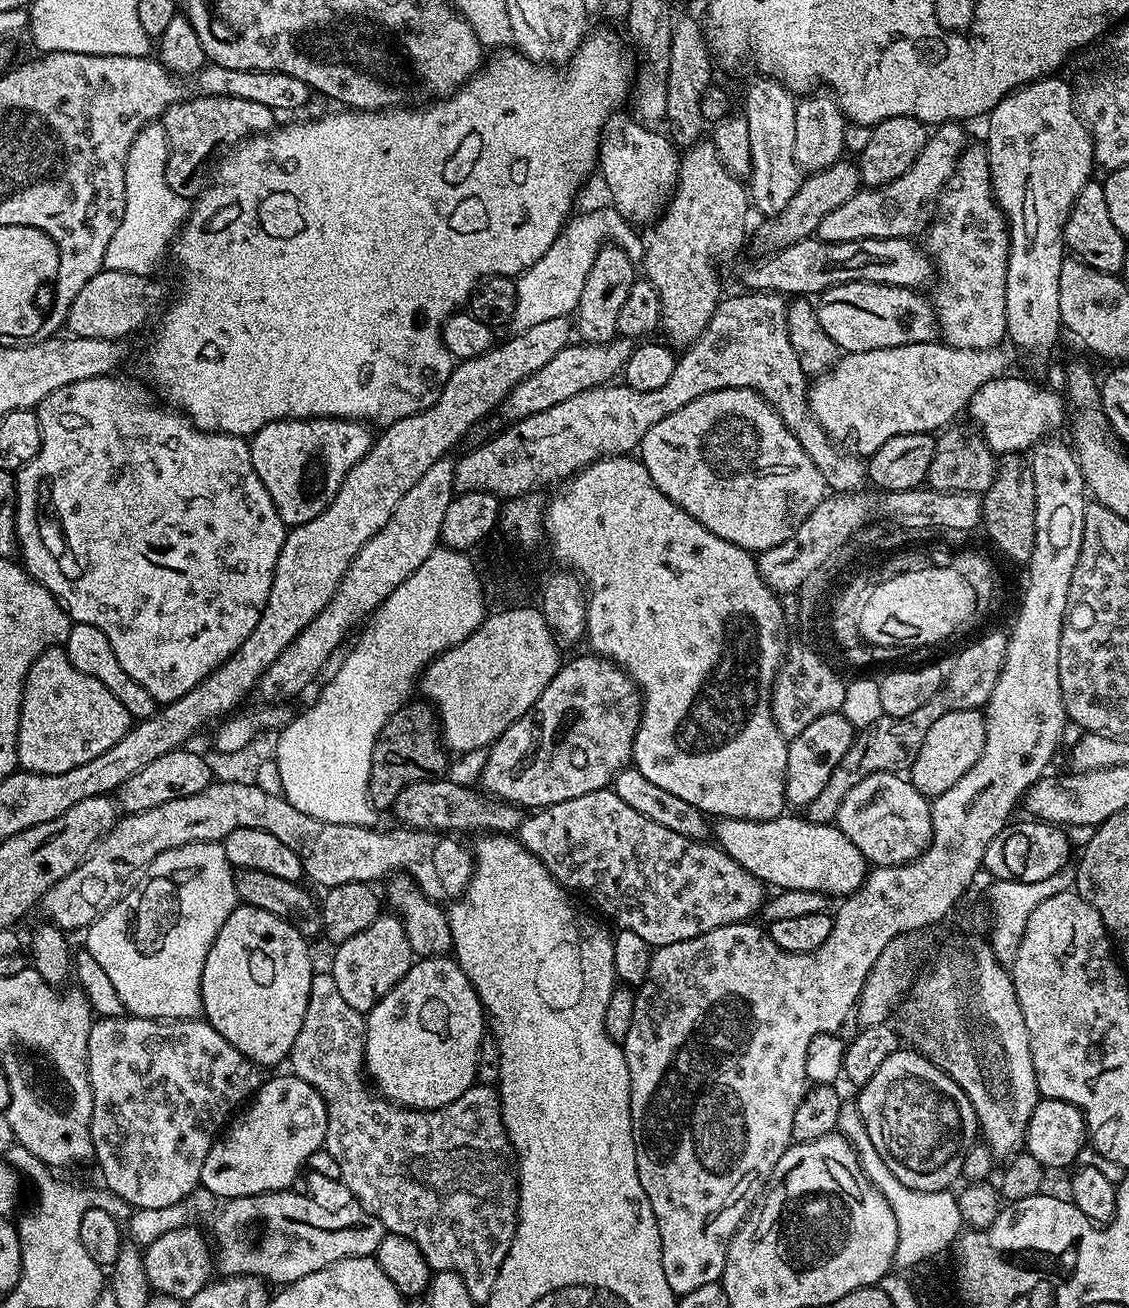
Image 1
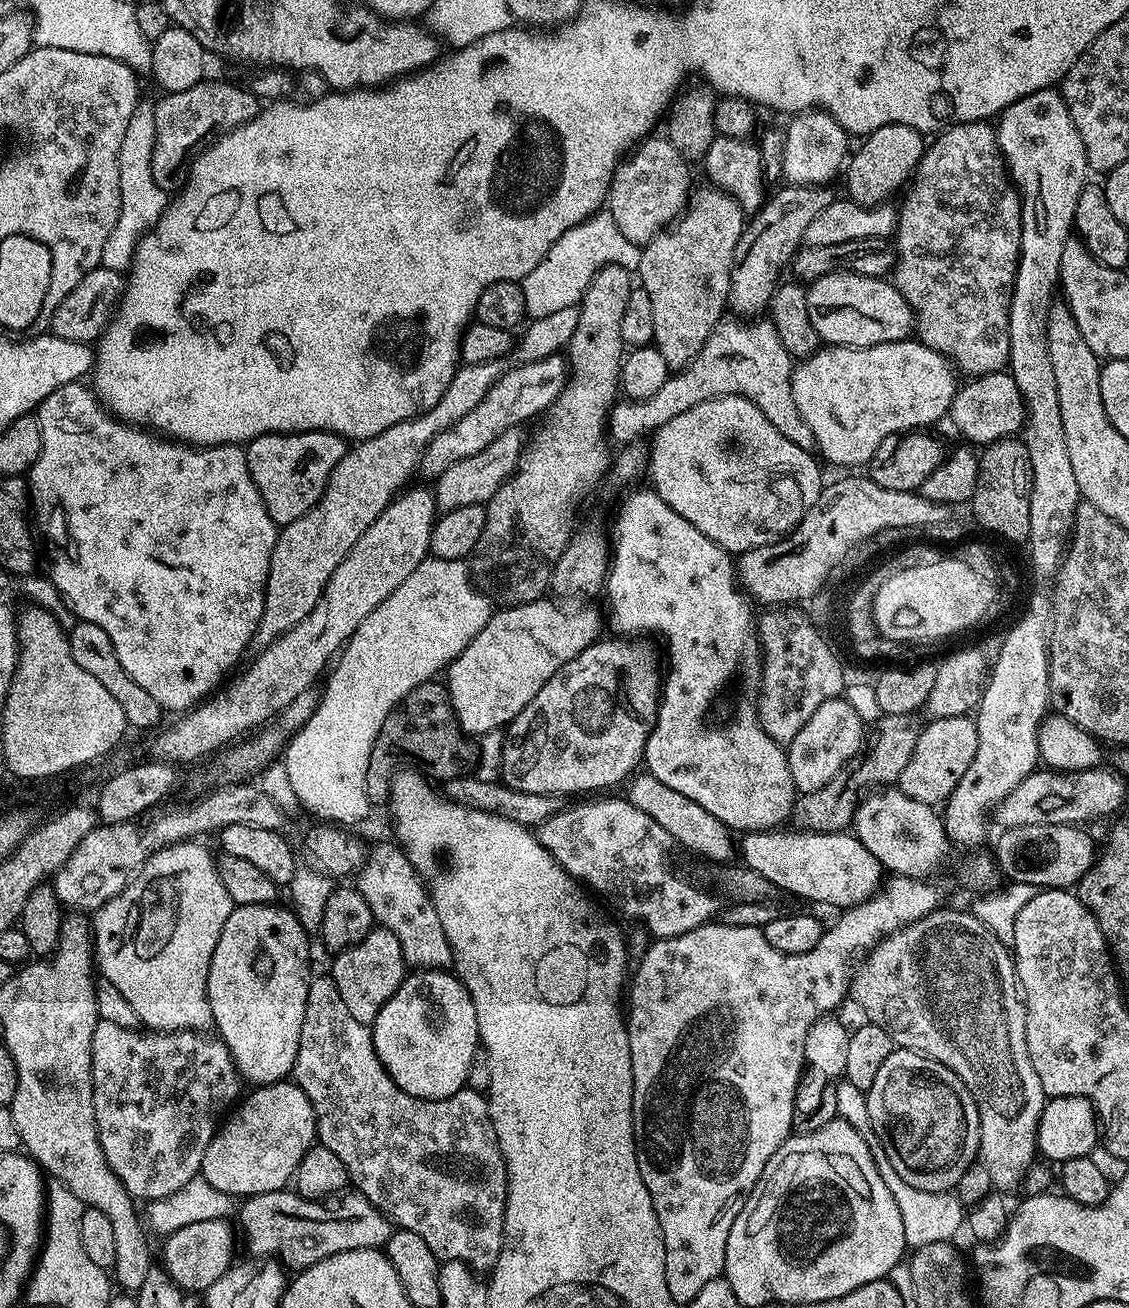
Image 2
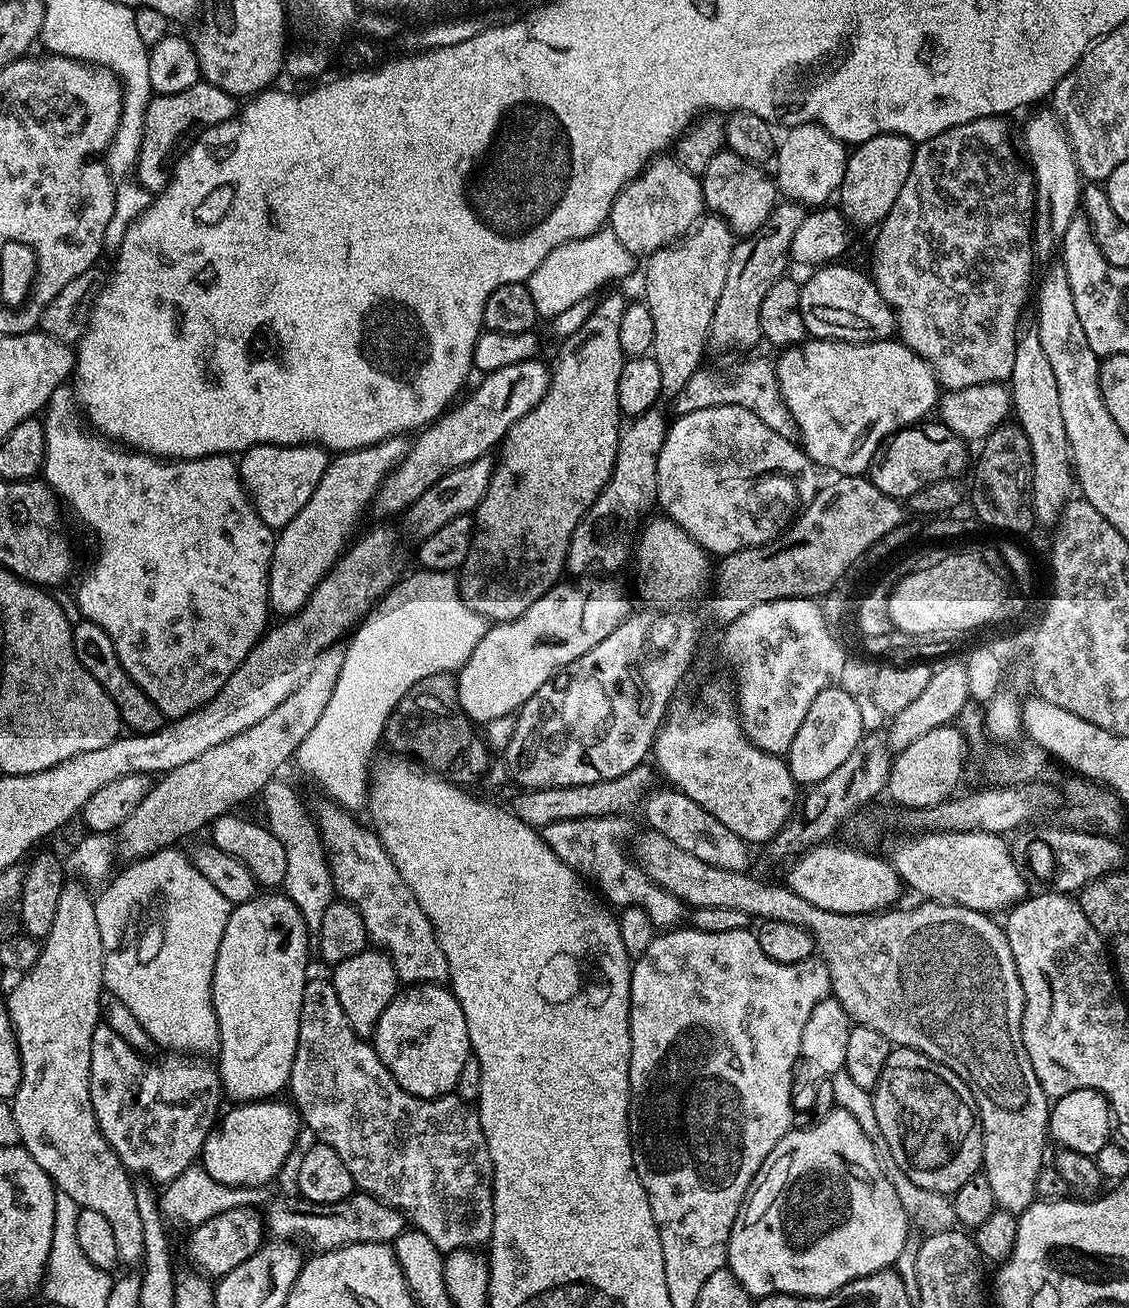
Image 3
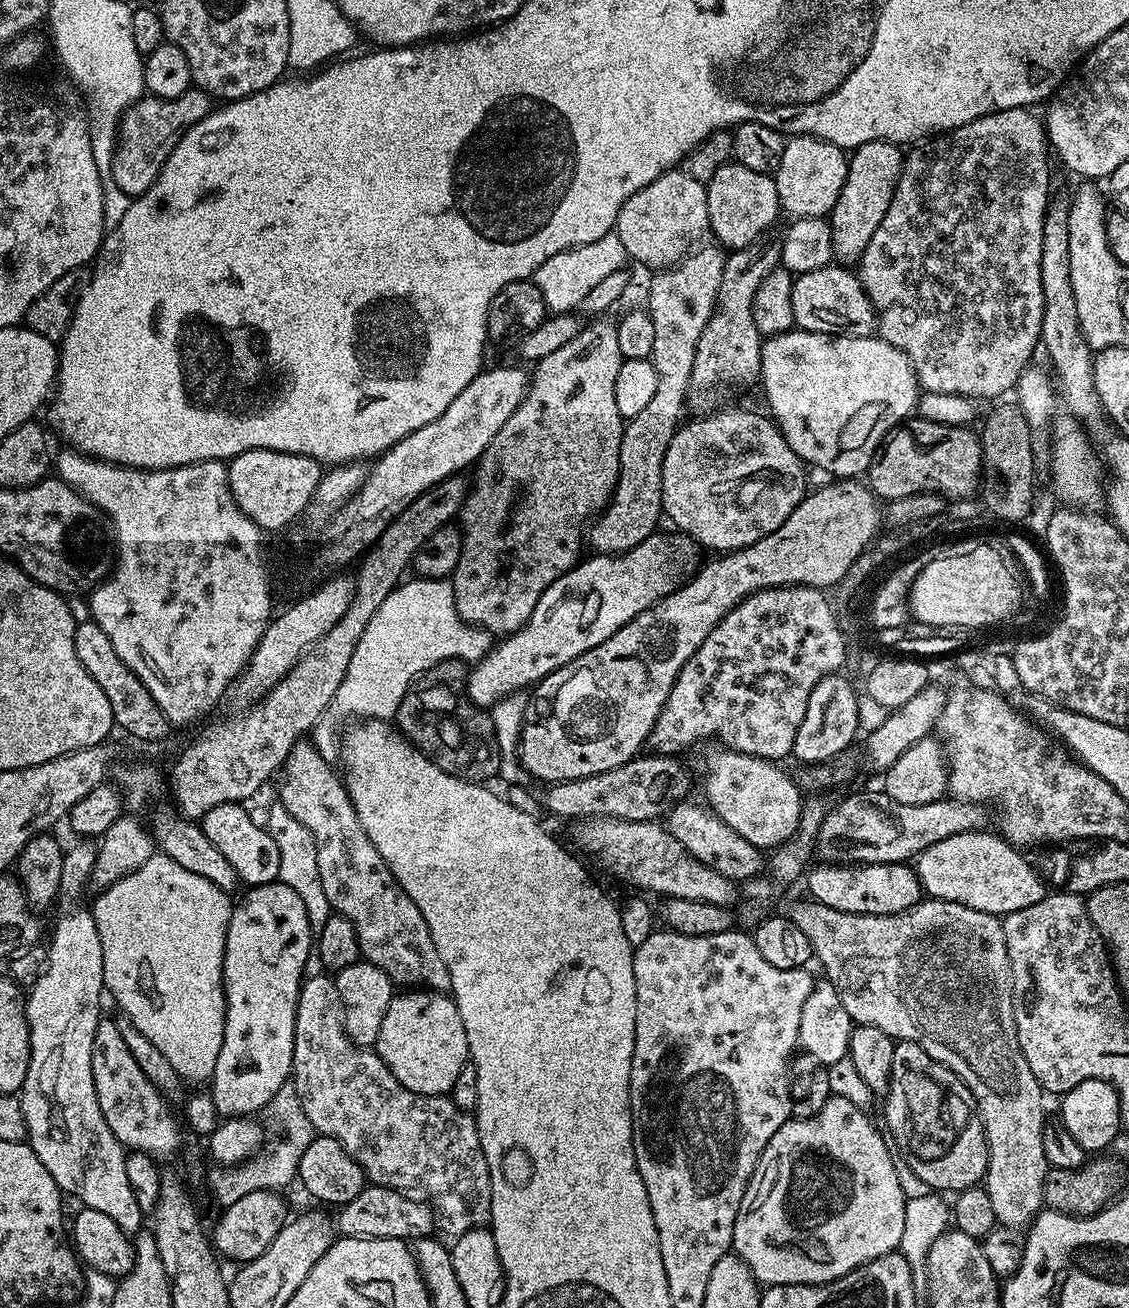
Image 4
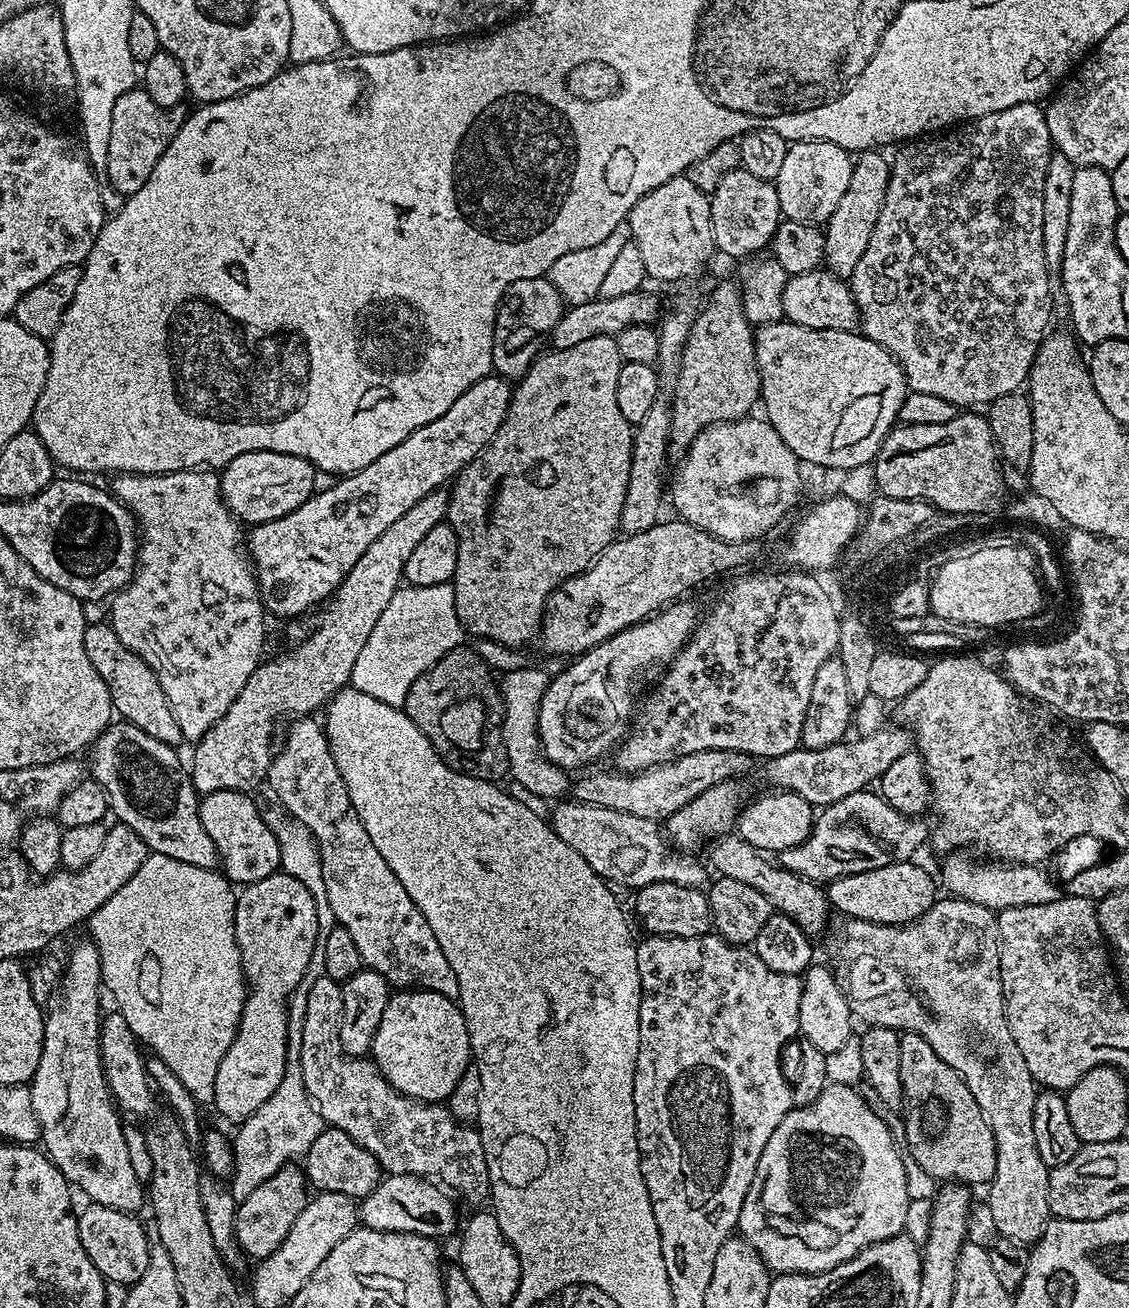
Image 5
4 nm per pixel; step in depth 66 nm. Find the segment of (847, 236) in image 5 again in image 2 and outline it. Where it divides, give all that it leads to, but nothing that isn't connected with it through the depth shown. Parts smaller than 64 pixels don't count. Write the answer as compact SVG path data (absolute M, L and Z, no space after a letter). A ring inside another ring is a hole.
M887 124L878 130L874 130L869 136L863 137L859 141L860 149L851 153L850 159L846 164L846 176L848 172L848 192L847 199L852 200L856 204L883 204L891 201L892 195L903 189L909 183L910 177L915 173L916 165L920 163L924 157L926 147L925 137L918 130L914 130L910 126L902 126L901 124Z

